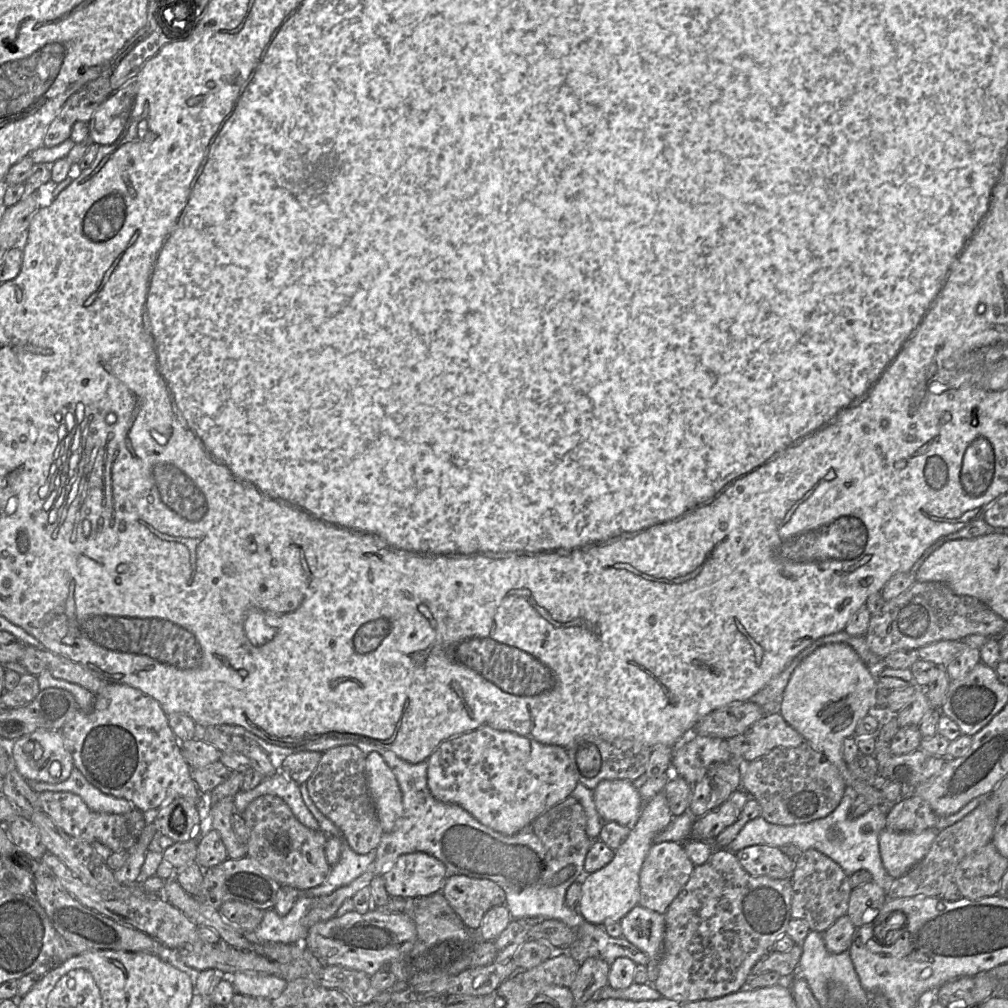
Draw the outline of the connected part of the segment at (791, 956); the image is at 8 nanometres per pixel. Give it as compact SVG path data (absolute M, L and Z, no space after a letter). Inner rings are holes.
M795 944L787 952L772 951L759 960L751 969L751 977L764 972L777 972L782 979L795 977L803 949L801 945Z

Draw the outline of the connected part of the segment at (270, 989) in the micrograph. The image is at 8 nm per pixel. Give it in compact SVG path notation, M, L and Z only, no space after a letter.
M236 972L227 978L231 980L235 993L270 999L278 998L288 984L280 977L248 972Z

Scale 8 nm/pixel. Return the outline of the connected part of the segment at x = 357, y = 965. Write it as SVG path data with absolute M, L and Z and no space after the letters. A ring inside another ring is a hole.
M376 909L366 913L353 910L341 917L318 922L310 927L303 941L323 965L338 965L361 971L369 977L401 959L414 947L417 930L414 921L406 914L386 914Z

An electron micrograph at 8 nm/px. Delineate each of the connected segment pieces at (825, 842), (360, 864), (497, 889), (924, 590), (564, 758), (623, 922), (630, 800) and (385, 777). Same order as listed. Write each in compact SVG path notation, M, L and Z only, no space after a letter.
M845 793L837 808L826 817L797 825L771 824L759 816L750 820L724 849L732 853L753 845L795 846L801 852L815 849L836 862L849 877L858 870L868 871L872 881L888 892L895 879L884 868L879 851L879 834L886 828L886 813L872 807L858 818L850 819L848 813L854 799L853 793Z
M343 841L339 861L331 866L331 871L326 881L317 887L300 890L299 897L318 897L331 894L333 891L350 884L362 875L368 866L375 860L376 851L360 855L355 853L348 844Z
M464 875L448 876L441 893L471 931L479 929L486 912L504 905L506 900L505 892L497 883Z
M917 582L895 598L886 601L878 613L871 615L864 635L868 648L880 659L899 649L918 649L941 640L962 640L973 634L985 637L1000 637L1004 632L1006 620L993 612L979 599L955 594L941 582Z
M483 726L474 731L443 741L429 756L427 763L427 785L434 798L441 802L456 804L462 807L483 825L507 836L512 836L528 829L539 816L567 799L579 782L565 748L541 744L531 738L519 736L511 732L499 731L489 726Z
M636 905L620 920L620 925L623 938L644 952L649 959L660 958L665 933L664 914Z
M603 780L593 790L596 809L604 822L632 827L638 821L644 802L628 780Z
M372 752L366 756L365 769L370 796L384 833L391 832L403 814L399 783L383 757Z

